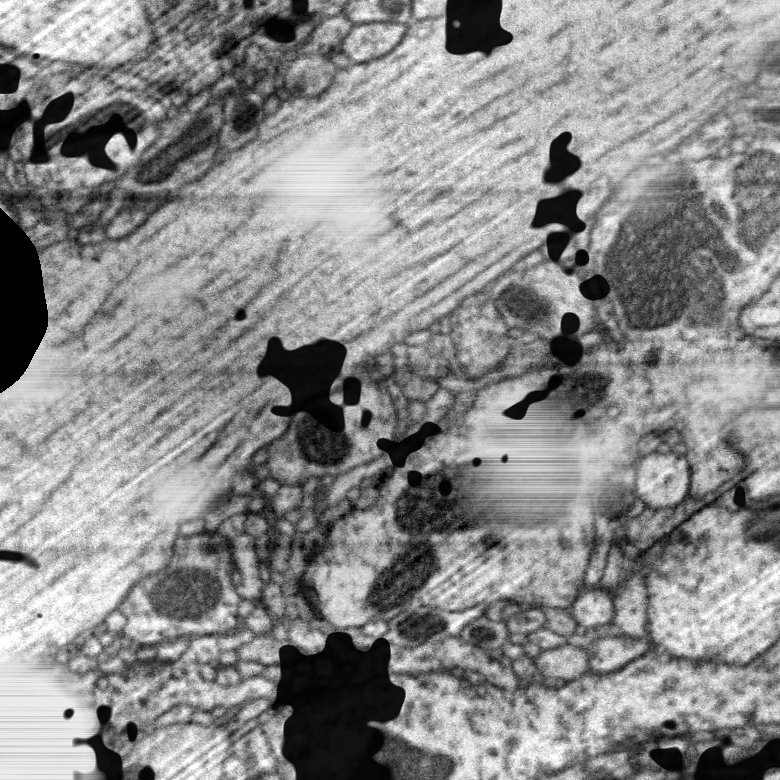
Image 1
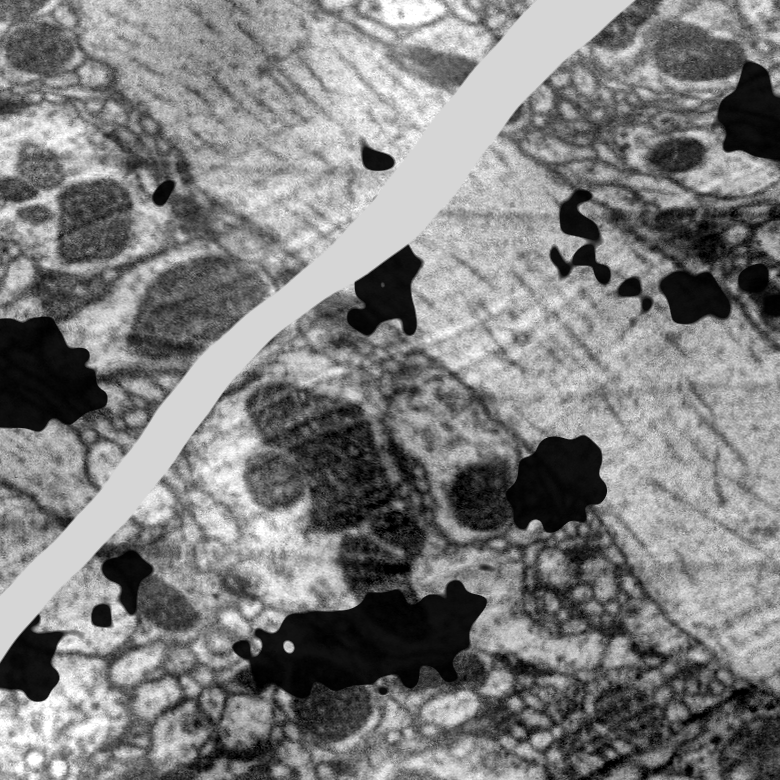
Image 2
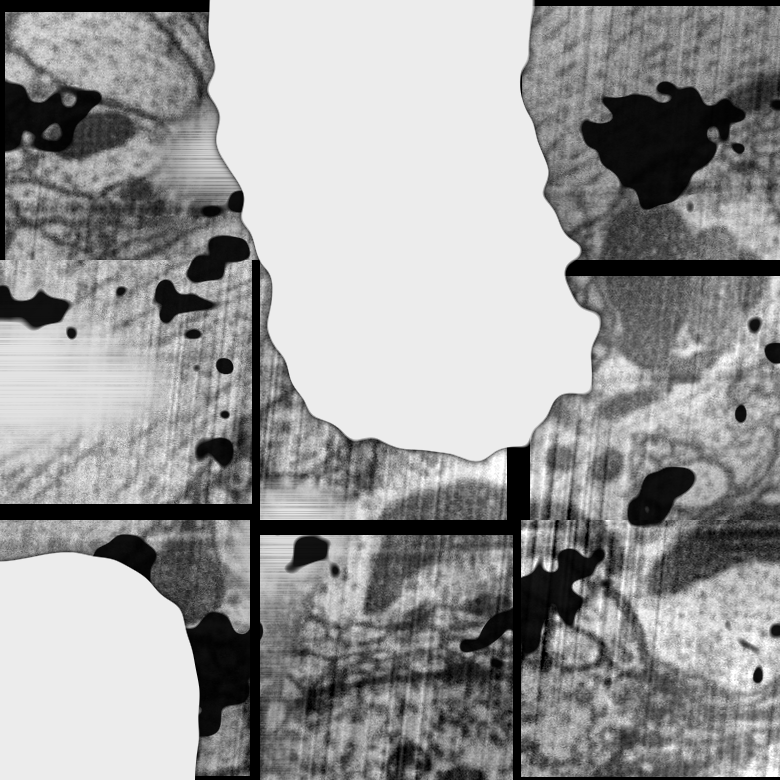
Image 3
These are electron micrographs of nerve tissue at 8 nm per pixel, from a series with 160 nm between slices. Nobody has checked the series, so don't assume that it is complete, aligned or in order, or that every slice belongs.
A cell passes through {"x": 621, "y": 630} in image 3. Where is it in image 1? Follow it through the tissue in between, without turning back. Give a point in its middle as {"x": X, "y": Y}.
{"x": 606, "y": 655}

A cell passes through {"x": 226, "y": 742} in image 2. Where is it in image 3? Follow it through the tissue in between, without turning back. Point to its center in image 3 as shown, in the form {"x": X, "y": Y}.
{"x": 566, "y": 647}

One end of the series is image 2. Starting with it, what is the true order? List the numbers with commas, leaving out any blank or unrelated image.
2, 1, 3

